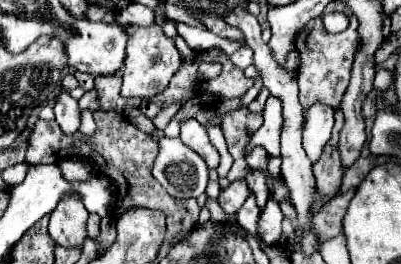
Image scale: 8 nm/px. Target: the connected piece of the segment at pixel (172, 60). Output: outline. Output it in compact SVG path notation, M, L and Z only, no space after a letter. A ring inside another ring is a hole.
M152 24L148 28L134 28L130 38L128 38L128 48L126 48L126 60L122 68L122 98L142 98L148 100L156 94L162 94L168 88L170 78L178 70L182 58L180 52L174 46L174 40L170 40L158 24Z

